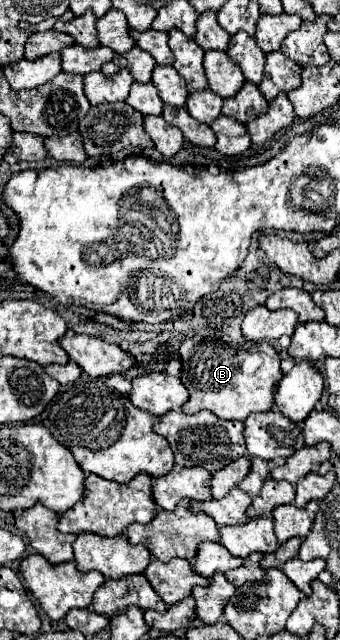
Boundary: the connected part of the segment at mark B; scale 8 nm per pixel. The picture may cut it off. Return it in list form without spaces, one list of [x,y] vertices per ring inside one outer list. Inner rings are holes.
[[[184,336],[180,344],[180,360],[182,382],[189,392],[189,400],[182,408],[186,414],[210,410],[222,420],[246,420],[248,414],[266,412],[274,404],[274,392],[282,378],[282,370],[280,356],[268,342],[260,342],[250,350],[238,350],[220,340],[208,342],[208,338]],[[216,398],[228,398],[228,402],[222,406]]]

